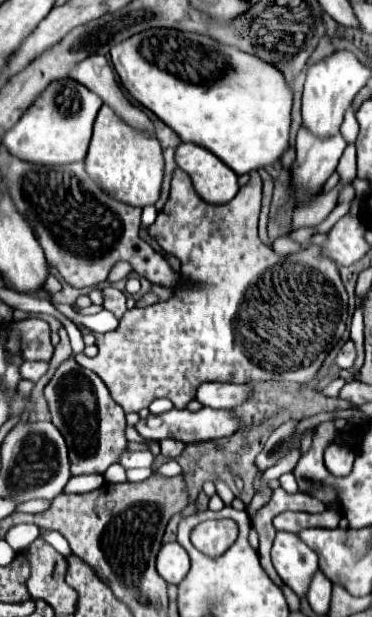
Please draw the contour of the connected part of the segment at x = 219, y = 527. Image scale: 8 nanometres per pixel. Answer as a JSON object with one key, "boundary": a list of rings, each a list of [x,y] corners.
{"boundary":[[[208,520],[192,530],[192,544],[208,556],[220,556],[232,546],[236,536],[238,526],[233,520]]]}

